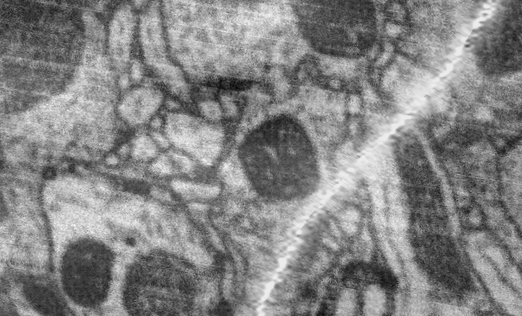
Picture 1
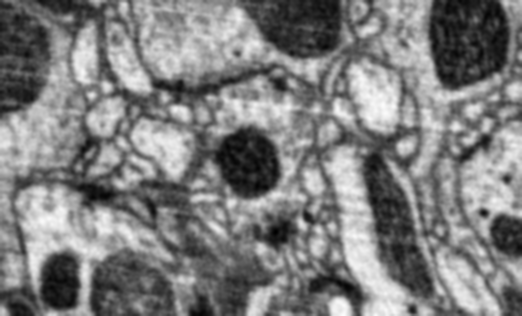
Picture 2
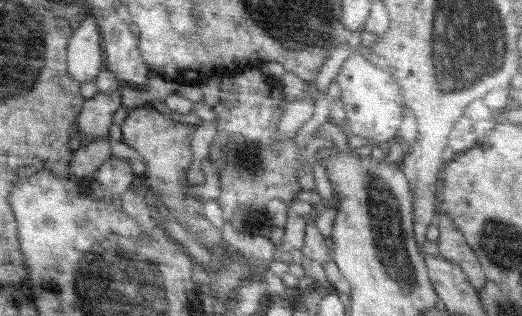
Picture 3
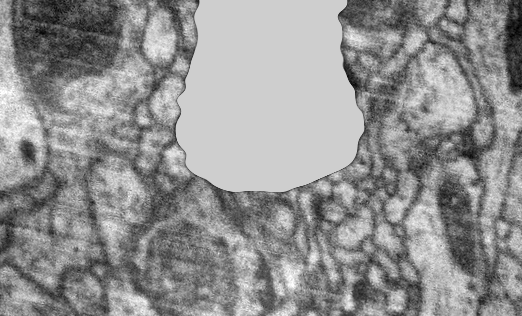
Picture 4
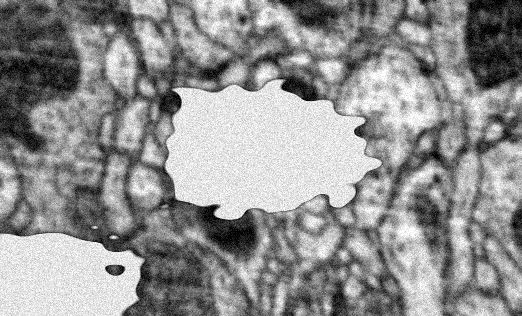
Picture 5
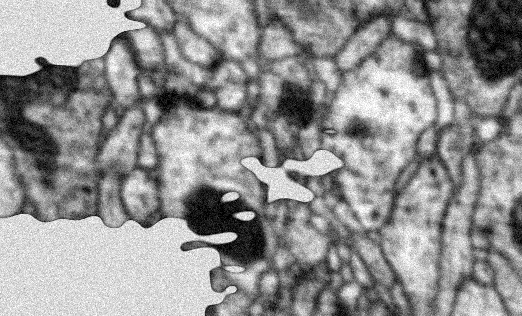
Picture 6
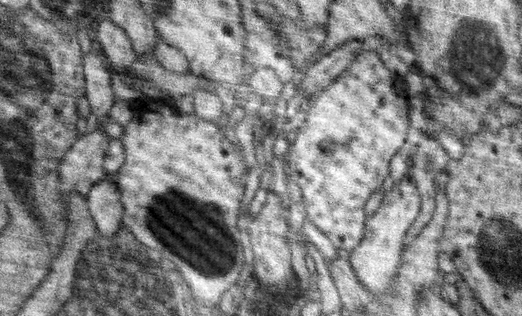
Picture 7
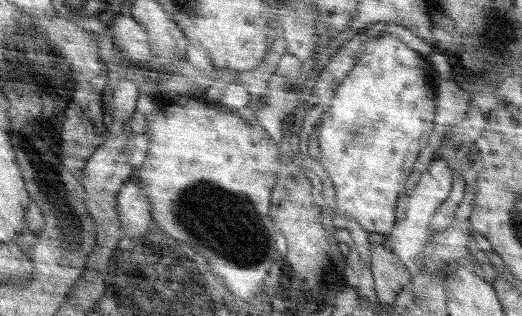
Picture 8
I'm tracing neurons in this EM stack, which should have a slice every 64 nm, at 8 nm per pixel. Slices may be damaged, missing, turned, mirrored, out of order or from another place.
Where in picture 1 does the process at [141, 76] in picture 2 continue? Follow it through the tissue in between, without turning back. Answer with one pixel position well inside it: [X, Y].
[152, 46]

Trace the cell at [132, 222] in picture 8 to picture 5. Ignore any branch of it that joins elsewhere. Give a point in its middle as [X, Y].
[146, 189]

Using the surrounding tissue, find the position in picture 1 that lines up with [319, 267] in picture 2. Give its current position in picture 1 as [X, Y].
[353, 255]

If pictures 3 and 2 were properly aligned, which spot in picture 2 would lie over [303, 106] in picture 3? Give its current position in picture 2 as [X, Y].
[306, 108]

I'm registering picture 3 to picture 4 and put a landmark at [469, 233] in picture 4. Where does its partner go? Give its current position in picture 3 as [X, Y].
[402, 241]

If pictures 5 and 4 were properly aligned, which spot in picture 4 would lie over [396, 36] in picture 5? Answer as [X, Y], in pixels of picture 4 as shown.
[435, 32]

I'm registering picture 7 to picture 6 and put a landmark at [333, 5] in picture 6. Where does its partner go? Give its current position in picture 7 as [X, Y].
[312, 20]

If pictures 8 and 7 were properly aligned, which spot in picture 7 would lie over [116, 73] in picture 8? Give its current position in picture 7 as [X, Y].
[92, 76]

